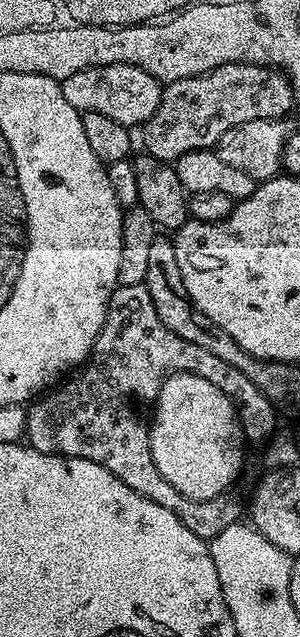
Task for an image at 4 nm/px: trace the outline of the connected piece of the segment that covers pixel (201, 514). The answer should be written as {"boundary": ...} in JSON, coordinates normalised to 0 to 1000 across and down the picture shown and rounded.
{"boundary":[[[487,447],[387,449],[357,479],[350,509],[303,557],[260,582],[263,595],[213,598],[100,633],[83,688],[113,706],[337,728],[337,735],[377,741],[403,760],[430,760],[443,772],[510,785],[510,791],[537,791],[537,797],[563,797],[630,835],[700,848],[723,835],[750,835],[750,829],[800,818],[793,791],[623,783],[537,747],[500,713],[497,656],[487,648],[477,651],[477,642],[513,633],[543,600],[590,586],[653,587],[717,603],[783,636],[827,695],[903,692],[923,675],[920,633],[900,631],[803,578],[777,578],[777,571],[750,571],[750,565],[710,559],[710,553],[683,553],[683,546],[657,546],[657,540],[630,540],[630,534],[603,534],[603,527],[563,521],[563,515],[537,509],[523,484],[510,484]]]}

